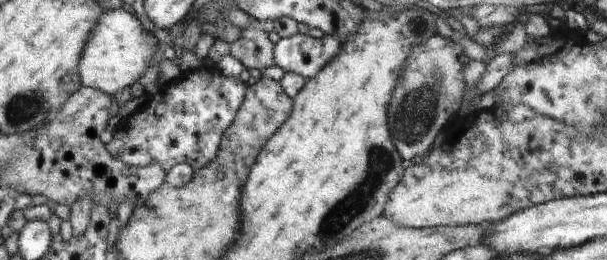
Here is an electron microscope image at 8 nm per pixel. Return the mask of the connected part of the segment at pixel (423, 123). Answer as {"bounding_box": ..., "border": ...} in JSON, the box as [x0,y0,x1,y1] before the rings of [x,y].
{"bounding_box":[388,33,469,163],"border":[[[438,33],[409,50],[388,107],[388,125],[393,145],[405,163],[425,154],[453,115],[457,114],[466,90],[463,71],[469,63],[463,47]]]}

